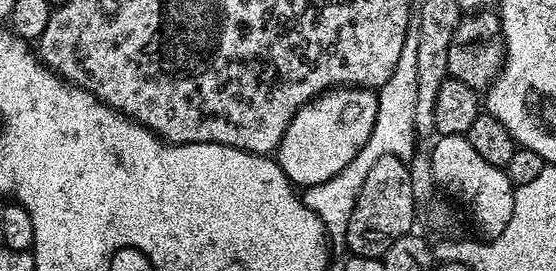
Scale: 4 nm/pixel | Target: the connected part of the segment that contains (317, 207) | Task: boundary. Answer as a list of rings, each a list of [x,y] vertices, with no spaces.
[[[409,29],[406,44],[402,44],[402,52],[398,55],[398,65],[390,72],[390,80],[380,86],[377,91],[378,112],[375,113],[375,124],[366,144],[358,152],[358,156],[346,167],[342,168],[328,181],[320,185],[307,187],[302,194],[304,203],[319,219],[322,220],[325,233],[333,249],[345,247],[346,227],[353,212],[354,200],[362,190],[363,181],[370,172],[371,165],[382,156],[398,156],[405,160],[417,153],[418,135],[414,124],[414,107],[418,105],[418,32]]]

